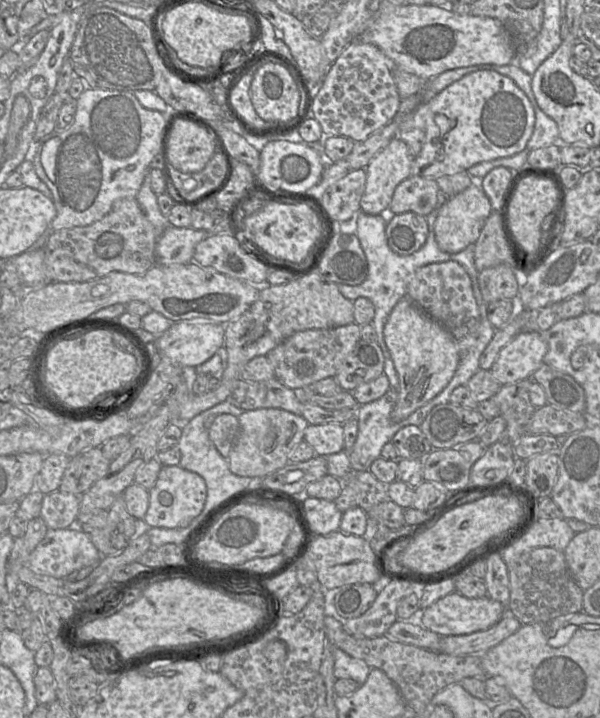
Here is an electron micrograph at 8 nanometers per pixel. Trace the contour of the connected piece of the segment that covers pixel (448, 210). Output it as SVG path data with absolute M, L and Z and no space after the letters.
M473 182L464 191L448 197L439 207L439 215L434 224L435 239L439 248L444 252L454 254L469 245L474 245L491 213L491 203L478 182Z

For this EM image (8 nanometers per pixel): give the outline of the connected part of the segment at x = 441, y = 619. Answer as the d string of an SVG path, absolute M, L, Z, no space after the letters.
M454 591L421 610L421 625L439 636L464 635L489 629L504 614L505 608L502 604L488 595L481 598L467 598Z

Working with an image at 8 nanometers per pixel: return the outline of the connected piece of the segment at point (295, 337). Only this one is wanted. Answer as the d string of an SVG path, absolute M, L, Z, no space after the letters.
M353 322L328 329L298 331L266 355L271 363L274 376L291 389L308 388L313 383L328 377L335 377L345 359L361 339L361 326Z

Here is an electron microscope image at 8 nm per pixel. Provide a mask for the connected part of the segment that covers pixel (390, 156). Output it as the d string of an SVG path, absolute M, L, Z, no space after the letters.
M397 136L371 160L360 202L363 213L381 215L388 211L396 187L412 175L414 158L409 146Z

